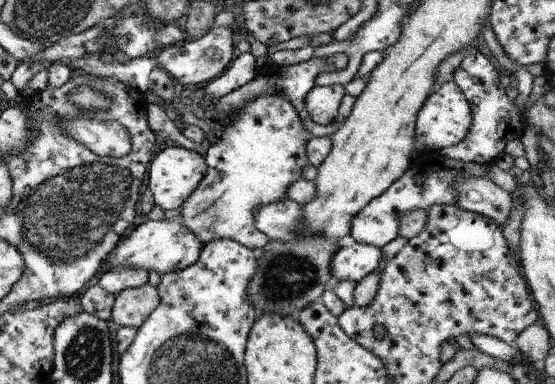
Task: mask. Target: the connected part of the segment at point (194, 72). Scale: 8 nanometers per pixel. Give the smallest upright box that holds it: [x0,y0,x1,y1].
[157,26,236,88]

